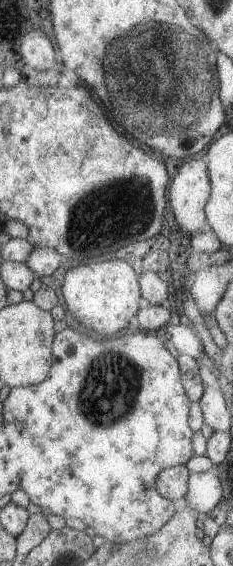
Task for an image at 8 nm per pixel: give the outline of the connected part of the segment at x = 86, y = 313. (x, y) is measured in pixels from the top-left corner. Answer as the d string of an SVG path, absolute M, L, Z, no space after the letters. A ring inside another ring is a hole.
M91 260L71 268L65 274L63 302L73 316L87 329L100 333L102 336L113 335L119 330L134 326L134 319L139 310L141 300L139 286L139 270L131 268L124 260Z

